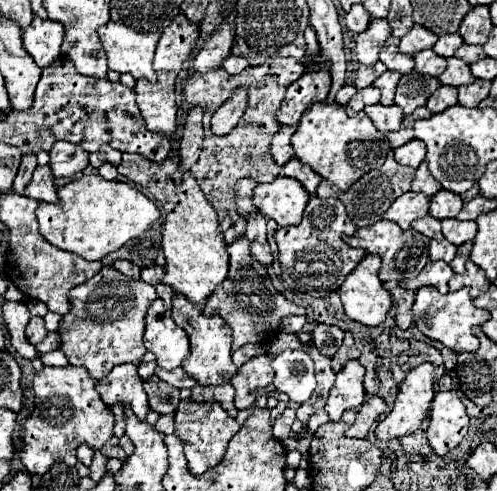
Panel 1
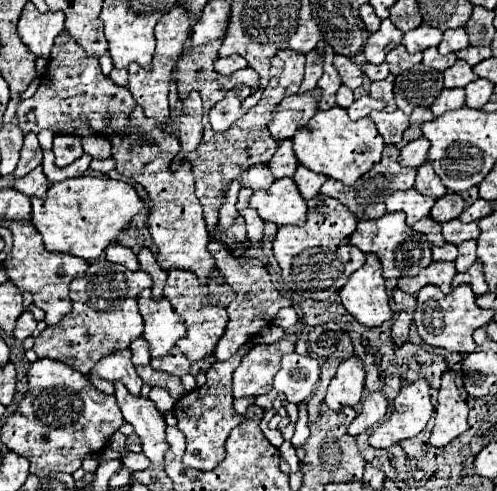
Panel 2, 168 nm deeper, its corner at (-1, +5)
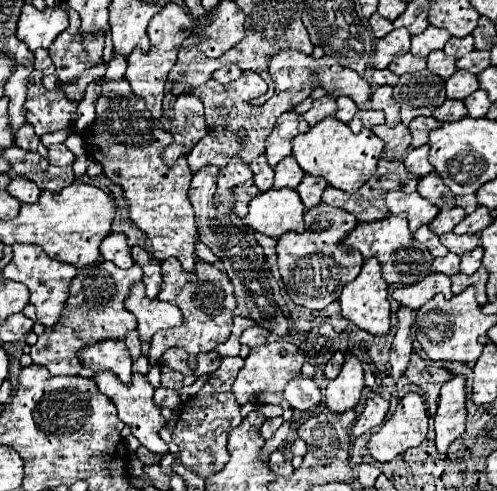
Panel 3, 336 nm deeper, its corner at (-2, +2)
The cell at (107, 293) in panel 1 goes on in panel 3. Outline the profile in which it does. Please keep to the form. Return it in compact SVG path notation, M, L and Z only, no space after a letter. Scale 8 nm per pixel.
M99 262L95 266L81 268L71 280L71 292L65 300L61 318L51 328L45 328L37 344L31 348L33 364L45 366L51 374L79 374L83 364L77 358L77 352L83 346L91 346L107 338L123 340L129 330L137 328L137 320L125 310L123 300L129 294L129 286L141 278L143 270L137 264L129 270L123 270L113 262Z

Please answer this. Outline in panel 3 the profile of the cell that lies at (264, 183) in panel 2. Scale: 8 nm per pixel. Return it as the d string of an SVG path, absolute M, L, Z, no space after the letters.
M265 154L257 156L249 166L251 166L251 170L253 170L253 180L255 180L257 188L259 188L261 192L271 190L271 186L273 186L273 168L267 164Z

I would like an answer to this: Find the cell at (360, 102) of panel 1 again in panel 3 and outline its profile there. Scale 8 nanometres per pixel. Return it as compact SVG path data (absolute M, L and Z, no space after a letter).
M359 110L349 126L351 126L351 130L357 134L357 132L361 132L363 128L373 128L373 126L383 124L383 122L385 122L385 116L383 116L381 112L377 112L377 110Z

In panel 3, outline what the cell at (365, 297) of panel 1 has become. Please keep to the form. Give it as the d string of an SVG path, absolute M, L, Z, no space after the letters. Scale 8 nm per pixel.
M369 258L363 264L361 274L345 286L345 290L339 296L339 304L343 308L343 316L351 320L357 328L373 334L373 336L385 336L389 332L389 300L387 300L387 282L381 276L381 266L377 258Z

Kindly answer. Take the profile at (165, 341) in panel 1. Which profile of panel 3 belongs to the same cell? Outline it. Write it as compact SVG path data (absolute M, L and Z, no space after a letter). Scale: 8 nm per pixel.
M135 282L129 290L129 296L125 298L125 308L135 314L137 318L137 330L139 338L143 342L151 342L153 334L157 330L167 330L167 328L177 328L181 326L183 318L181 312L175 304L171 302L161 302L161 300L149 300L145 296L145 286L143 282Z

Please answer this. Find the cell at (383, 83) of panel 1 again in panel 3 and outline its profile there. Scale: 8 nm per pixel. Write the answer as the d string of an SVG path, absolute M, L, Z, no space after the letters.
M379 86L373 92L373 98L369 102L369 108L383 110L389 126L397 126L401 122L399 120L399 106L397 106L397 102L393 98L393 88L391 86Z

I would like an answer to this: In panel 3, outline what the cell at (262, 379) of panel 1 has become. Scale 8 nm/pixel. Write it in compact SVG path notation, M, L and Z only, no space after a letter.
M277 340L277 342L267 342L263 346L251 348L249 356L245 358L245 366L237 374L233 382L233 394L239 406L251 402L251 404L281 404L283 402L283 390L293 378L293 374L301 372L301 366L305 364L305 356L301 350L287 342L287 340Z

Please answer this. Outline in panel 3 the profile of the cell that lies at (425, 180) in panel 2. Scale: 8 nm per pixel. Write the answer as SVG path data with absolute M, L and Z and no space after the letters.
M431 172L419 180L417 192L425 200L429 200L433 206L437 206L439 210L451 210L455 206L453 192L441 182L441 178L435 172Z

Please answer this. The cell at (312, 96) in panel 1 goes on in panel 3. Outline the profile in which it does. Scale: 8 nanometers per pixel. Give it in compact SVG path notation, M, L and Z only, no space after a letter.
M295 112L281 114L271 136L267 138L265 156L267 156L269 166L277 166L283 158L287 158L291 154L291 140L297 134L303 134L307 130L309 130L309 126L299 114L295 114Z

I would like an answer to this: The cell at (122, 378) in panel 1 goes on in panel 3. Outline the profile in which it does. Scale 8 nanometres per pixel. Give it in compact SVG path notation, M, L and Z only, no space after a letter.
M105 340L93 346L85 346L81 354L77 354L85 368L97 370L113 370L123 384L131 382L131 356L123 340Z

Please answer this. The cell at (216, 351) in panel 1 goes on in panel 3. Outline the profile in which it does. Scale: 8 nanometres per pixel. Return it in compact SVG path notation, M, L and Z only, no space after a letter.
M167 258L165 262L161 262L161 276L163 276L163 282L161 282L161 292L157 298L165 302L175 302L183 314L183 324L181 328L157 332L153 336L153 342L149 348L149 364L151 366L159 364L161 354L171 346L185 348L191 356L197 356L201 352L213 350L217 344L227 342L231 324L233 324L233 310L235 310L233 286L227 274L201 260L197 260L197 266L193 272L185 272L177 258Z

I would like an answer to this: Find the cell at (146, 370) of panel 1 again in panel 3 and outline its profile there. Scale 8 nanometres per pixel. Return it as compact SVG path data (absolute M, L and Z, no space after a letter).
M131 330L129 334L125 334L125 344L129 348L129 354L133 360L137 360L141 356L141 340L139 340L139 334L137 330Z

